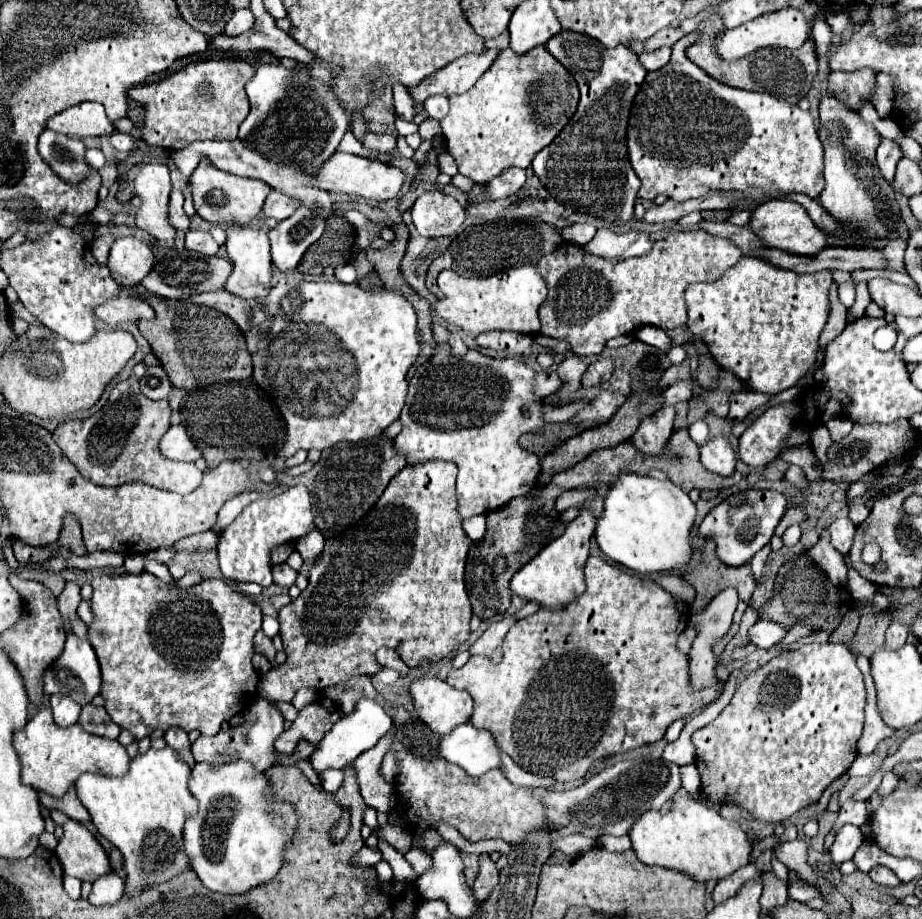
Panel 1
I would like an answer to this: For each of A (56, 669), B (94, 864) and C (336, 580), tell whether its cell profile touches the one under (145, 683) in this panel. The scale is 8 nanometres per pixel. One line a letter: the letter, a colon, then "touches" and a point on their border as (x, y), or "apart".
A: touches (98, 664)
B: apart
C: touches (257, 686)

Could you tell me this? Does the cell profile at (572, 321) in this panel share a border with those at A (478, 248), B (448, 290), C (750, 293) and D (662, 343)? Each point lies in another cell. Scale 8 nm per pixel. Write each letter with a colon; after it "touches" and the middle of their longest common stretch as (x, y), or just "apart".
A: touches (549, 252)
B: touches (545, 298)
C: touches (704, 281)
D: touches (649, 325)

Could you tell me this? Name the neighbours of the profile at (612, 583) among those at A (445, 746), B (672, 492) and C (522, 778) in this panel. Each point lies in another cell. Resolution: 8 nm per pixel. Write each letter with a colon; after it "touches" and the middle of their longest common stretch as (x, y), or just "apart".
A: touches (489, 733)
B: touches (643, 576)
C: touches (524, 769)

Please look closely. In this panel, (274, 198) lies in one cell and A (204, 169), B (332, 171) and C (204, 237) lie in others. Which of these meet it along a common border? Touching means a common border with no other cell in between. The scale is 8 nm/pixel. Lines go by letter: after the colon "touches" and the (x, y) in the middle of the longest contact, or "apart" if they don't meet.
A: touches (264, 200)
B: apart
C: apart

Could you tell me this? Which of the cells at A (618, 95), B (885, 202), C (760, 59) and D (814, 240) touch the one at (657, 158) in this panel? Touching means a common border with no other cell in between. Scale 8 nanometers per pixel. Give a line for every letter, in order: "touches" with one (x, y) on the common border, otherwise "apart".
A: touches (626, 135)
B: touches (823, 163)
C: touches (727, 84)
D: touches (770, 199)

